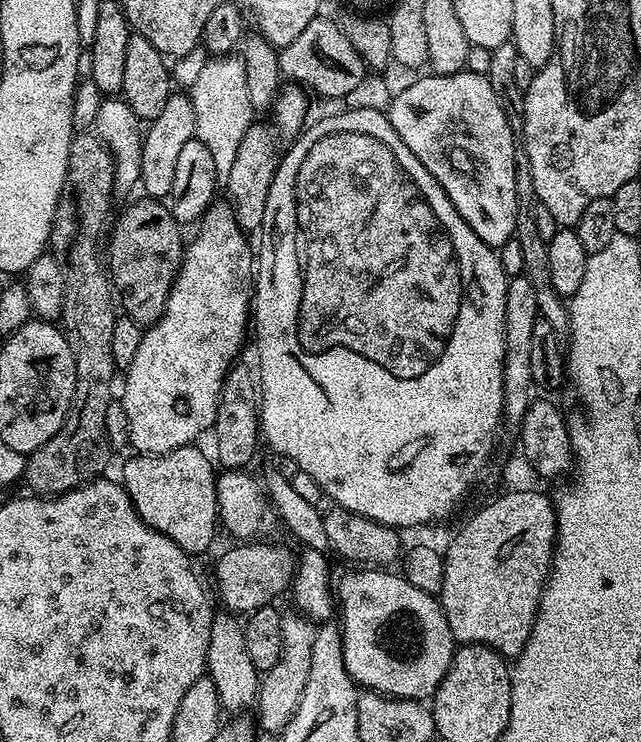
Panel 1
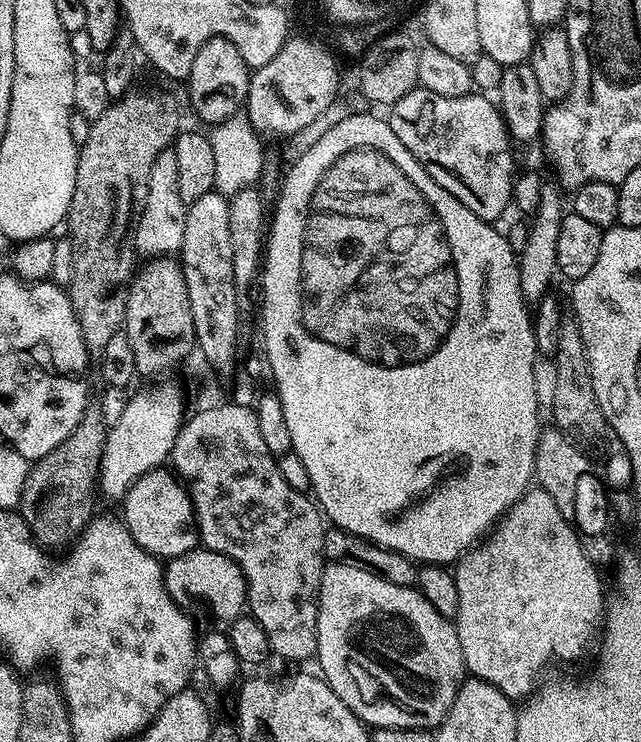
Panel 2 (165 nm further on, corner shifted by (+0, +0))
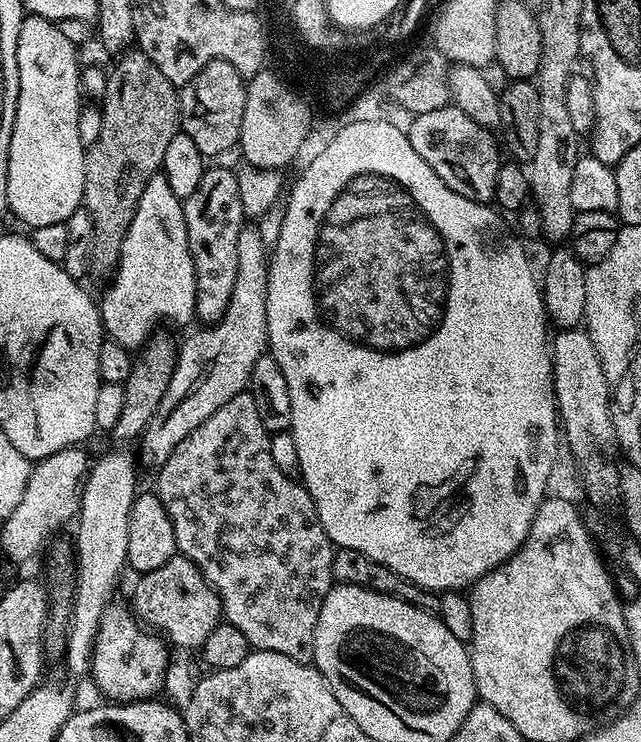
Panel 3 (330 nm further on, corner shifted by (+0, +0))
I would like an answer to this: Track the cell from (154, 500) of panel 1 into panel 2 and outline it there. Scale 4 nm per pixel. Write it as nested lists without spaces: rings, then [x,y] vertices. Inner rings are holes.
[[[167,467],[153,468],[152,471],[136,477],[122,497],[124,513],[122,519],[134,542],[157,558],[171,558],[186,554],[198,544],[196,517],[192,510],[192,497],[187,487]]]

